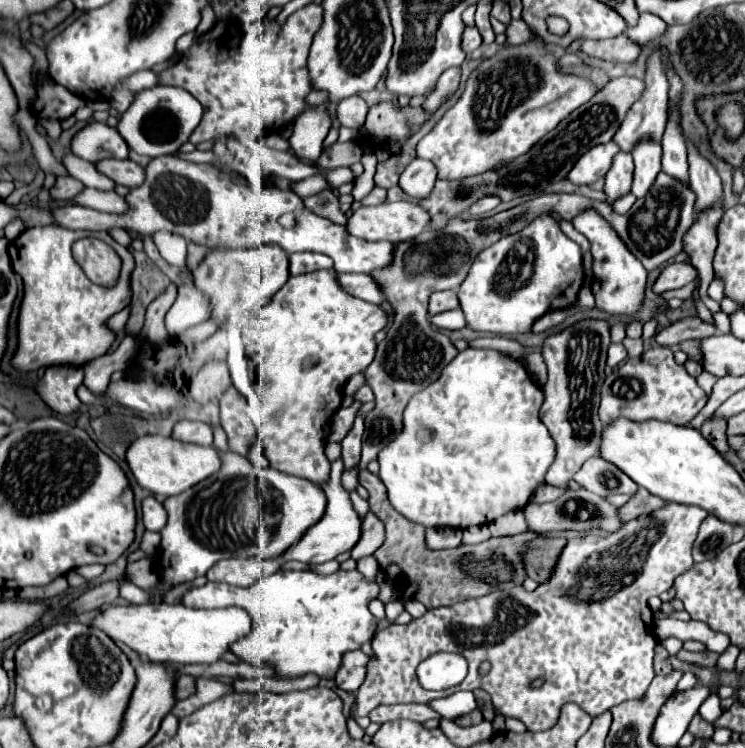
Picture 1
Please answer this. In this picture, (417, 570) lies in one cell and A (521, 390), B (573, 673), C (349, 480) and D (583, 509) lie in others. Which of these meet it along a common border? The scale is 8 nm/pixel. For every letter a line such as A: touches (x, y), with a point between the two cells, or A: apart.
A: touches (395, 510)
B: touches (475, 597)
C: touches (357, 476)
D: touches (534, 532)

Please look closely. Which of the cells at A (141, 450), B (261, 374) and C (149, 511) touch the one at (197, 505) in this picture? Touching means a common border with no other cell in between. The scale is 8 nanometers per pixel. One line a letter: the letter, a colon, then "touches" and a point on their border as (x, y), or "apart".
A: touches (201, 480)
B: touches (296, 476)
C: touches (167, 517)

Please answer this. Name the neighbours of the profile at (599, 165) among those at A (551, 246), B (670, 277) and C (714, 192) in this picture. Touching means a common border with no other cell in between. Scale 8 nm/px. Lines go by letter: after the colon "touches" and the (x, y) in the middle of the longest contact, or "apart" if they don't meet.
A: apart
B: apart
C: apart

